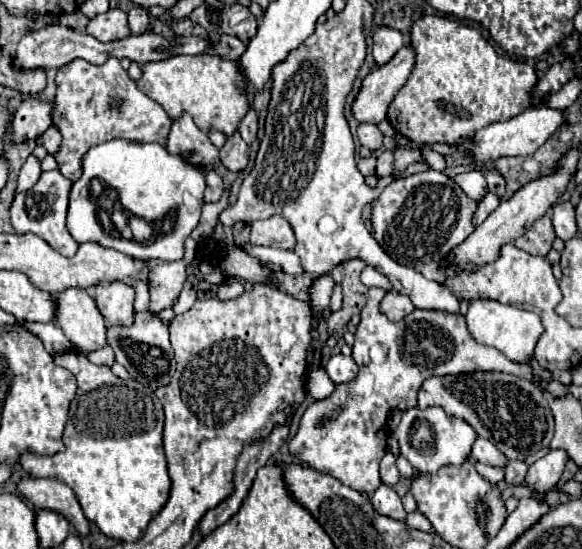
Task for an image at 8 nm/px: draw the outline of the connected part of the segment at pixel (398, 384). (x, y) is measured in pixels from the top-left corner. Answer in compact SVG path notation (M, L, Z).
M368 288L370 296L362 310L362 320L356 330L356 340L352 346L352 356L356 364L360 366L358 376L352 382L338 384L334 394L316 400L312 406L306 408L302 414L300 426L296 436L290 440L290 452L306 462L310 468L330 474L338 478L342 484L348 484L350 488L366 494L374 494L376 488L382 484L378 474L378 464L382 456L386 454L386 442L384 442L384 420L392 410L408 410L416 406L416 396L420 390L420 384L428 376L444 376L444 374L464 374L464 372L508 372L516 374L520 378L532 380L530 366L526 364L512 364L502 352L496 352L496 348L476 344L472 340L464 316L444 314L436 310L414 310L410 312L402 322L390 322L384 314L380 314L378 304L384 298L382 288Z

